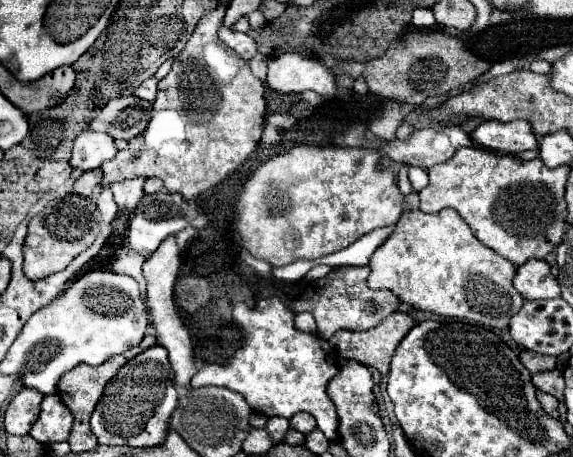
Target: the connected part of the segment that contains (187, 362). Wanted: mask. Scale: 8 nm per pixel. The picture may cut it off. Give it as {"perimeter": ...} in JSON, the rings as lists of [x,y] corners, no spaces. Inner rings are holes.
{"perimeter":[[[168,236],[160,246],[158,252],[154,252],[146,262],[144,262],[144,278],[148,282],[148,290],[146,290],[146,304],[150,308],[152,314],[152,326],[156,328],[156,340],[160,346],[164,346],[168,350],[168,358],[170,358],[170,366],[176,374],[176,382],[180,386],[190,388],[190,378],[196,374],[196,366],[194,366],[194,356],[192,356],[192,342],[188,336],[188,330],[184,328],[182,320],[178,318],[174,300],[172,300],[172,288],[174,288],[174,280],[176,280],[176,272],[180,266],[180,252],[178,252],[178,242],[176,236]]]}

